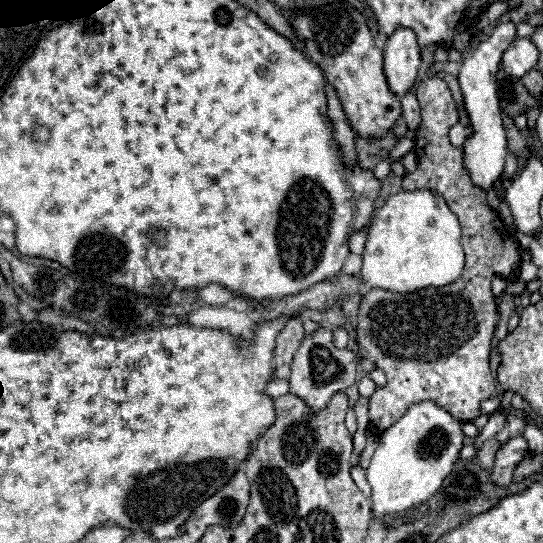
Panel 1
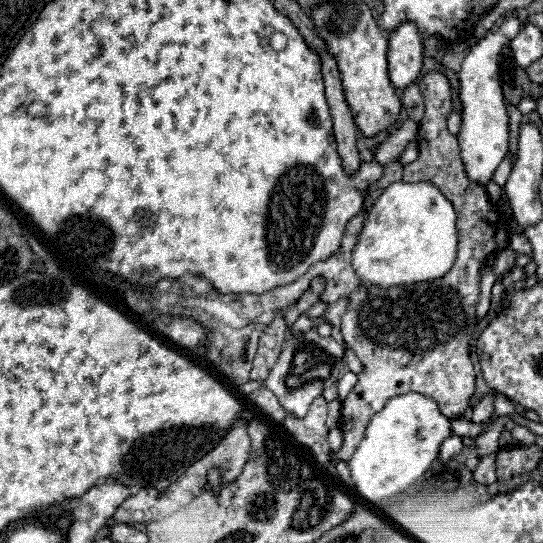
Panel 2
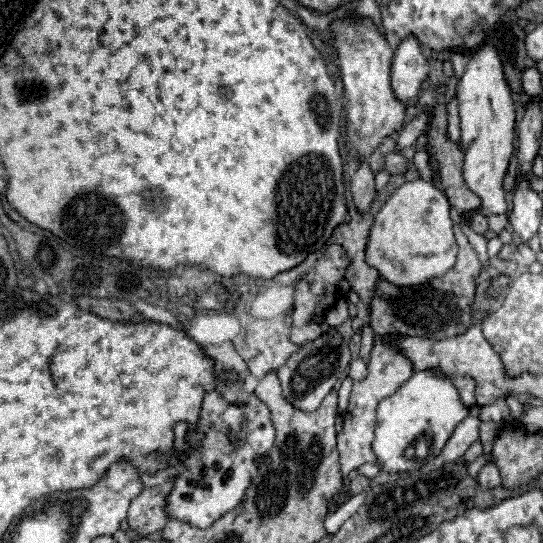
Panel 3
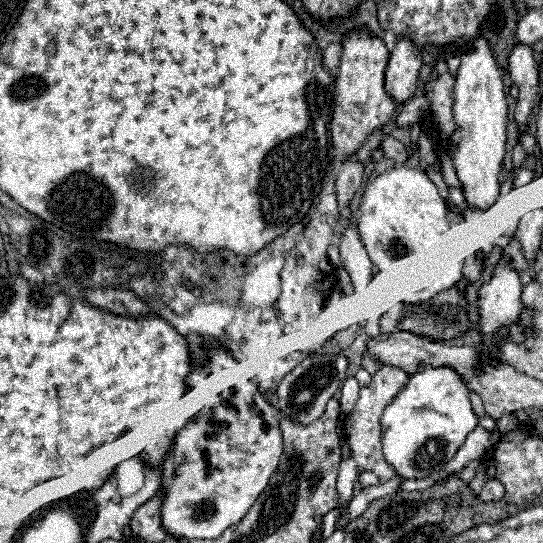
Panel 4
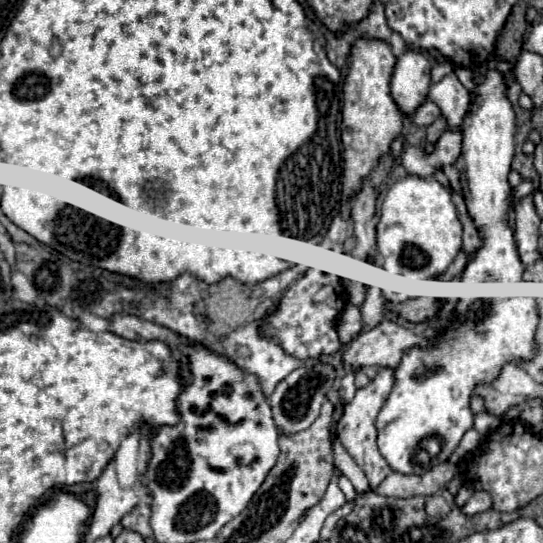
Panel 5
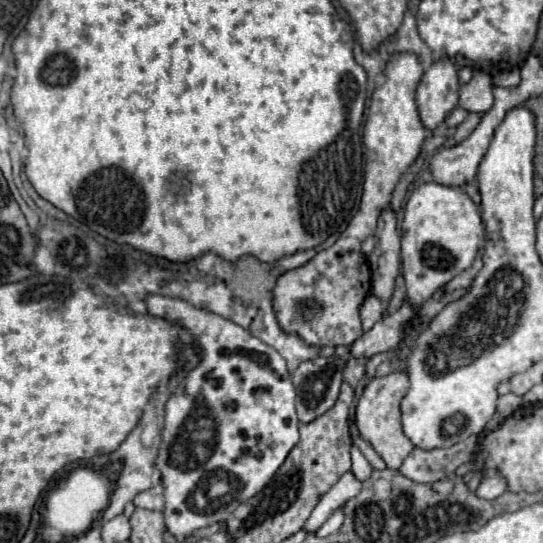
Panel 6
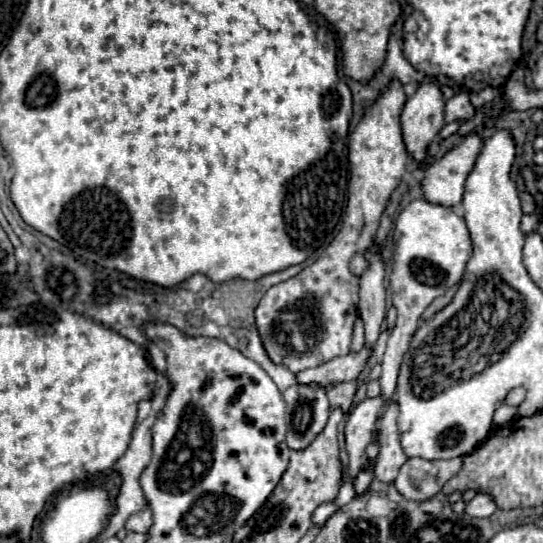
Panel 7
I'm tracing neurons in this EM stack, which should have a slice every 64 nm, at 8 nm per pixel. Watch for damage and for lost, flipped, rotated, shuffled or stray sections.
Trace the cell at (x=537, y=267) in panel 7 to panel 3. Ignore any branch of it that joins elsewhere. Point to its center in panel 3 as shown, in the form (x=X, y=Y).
(x=526, y=213)

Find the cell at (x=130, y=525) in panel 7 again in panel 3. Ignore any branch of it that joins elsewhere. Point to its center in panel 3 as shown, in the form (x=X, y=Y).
(x=147, y=515)

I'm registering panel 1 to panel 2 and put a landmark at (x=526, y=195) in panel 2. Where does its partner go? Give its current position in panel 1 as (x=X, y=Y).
(x=526, y=207)

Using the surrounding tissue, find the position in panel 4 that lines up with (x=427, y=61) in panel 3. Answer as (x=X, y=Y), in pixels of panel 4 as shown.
(x=421, y=50)

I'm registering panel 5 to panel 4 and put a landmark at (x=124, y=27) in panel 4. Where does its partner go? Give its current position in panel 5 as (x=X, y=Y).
(x=127, y=26)

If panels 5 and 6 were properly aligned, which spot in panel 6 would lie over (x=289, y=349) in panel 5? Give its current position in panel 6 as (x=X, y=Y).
(x=310, y=332)

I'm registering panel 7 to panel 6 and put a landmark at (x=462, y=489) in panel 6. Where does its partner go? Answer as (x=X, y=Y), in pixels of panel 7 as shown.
(x=455, y=505)

